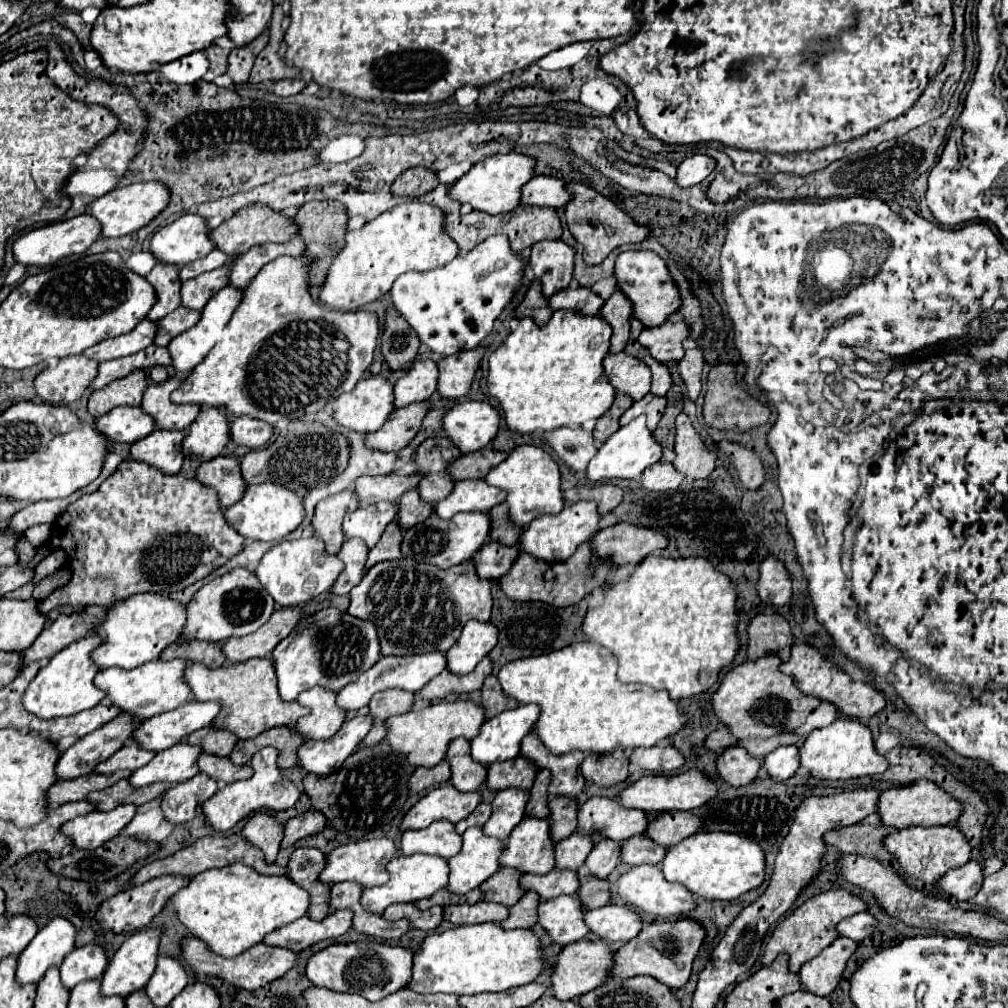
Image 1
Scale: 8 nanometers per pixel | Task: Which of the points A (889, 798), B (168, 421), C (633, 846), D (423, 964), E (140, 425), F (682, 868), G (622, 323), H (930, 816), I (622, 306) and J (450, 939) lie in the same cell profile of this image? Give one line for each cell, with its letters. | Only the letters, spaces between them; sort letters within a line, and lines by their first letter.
A H
B
C
D J
E
F
G I

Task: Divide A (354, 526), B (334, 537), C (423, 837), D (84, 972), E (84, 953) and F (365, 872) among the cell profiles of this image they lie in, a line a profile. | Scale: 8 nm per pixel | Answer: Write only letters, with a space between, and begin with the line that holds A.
A
B
C
D E
F

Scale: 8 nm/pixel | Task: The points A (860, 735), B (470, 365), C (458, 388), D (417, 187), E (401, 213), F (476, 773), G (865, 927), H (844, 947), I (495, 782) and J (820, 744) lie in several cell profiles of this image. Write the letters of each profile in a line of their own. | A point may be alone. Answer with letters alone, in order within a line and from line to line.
A J
B C
D
E
F
G
H
I

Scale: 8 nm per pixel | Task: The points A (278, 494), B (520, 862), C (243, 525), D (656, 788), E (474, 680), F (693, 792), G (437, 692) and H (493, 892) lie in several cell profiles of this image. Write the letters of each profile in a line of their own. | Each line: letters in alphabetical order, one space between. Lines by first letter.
A C
B
D F
E G
H

